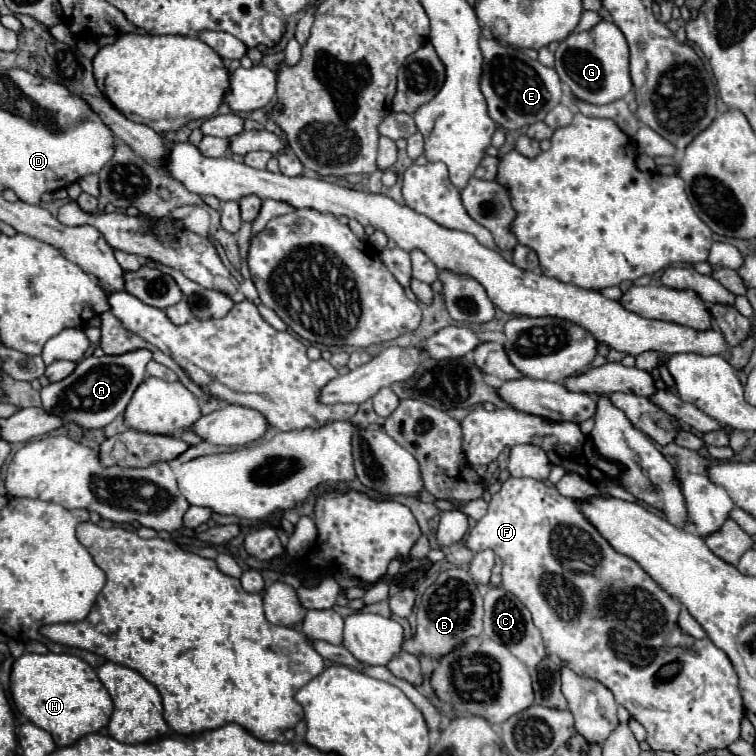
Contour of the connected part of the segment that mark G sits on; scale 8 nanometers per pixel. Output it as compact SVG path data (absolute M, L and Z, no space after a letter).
M602 20L592 30L572 32L556 48L554 70L560 80L570 88L572 96L588 104L610 104L624 98L634 86L628 70L628 44L624 34L614 22Z

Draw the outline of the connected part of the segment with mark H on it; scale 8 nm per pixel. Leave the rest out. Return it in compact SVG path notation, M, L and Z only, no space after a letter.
M22 654L10 676L12 700L20 714L50 732L56 746L72 746L82 736L102 730L112 716L112 698L94 668L72 654Z

